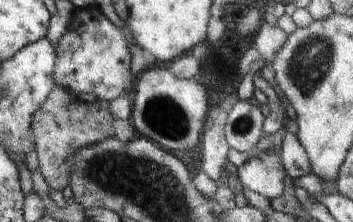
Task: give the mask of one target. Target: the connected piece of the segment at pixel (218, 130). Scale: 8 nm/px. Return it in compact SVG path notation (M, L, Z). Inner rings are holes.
M216 105L213 111L214 124L204 130L201 140L201 170L214 182L218 182L222 176L224 162L227 161L227 152L230 149L223 134L227 114L228 112Z

